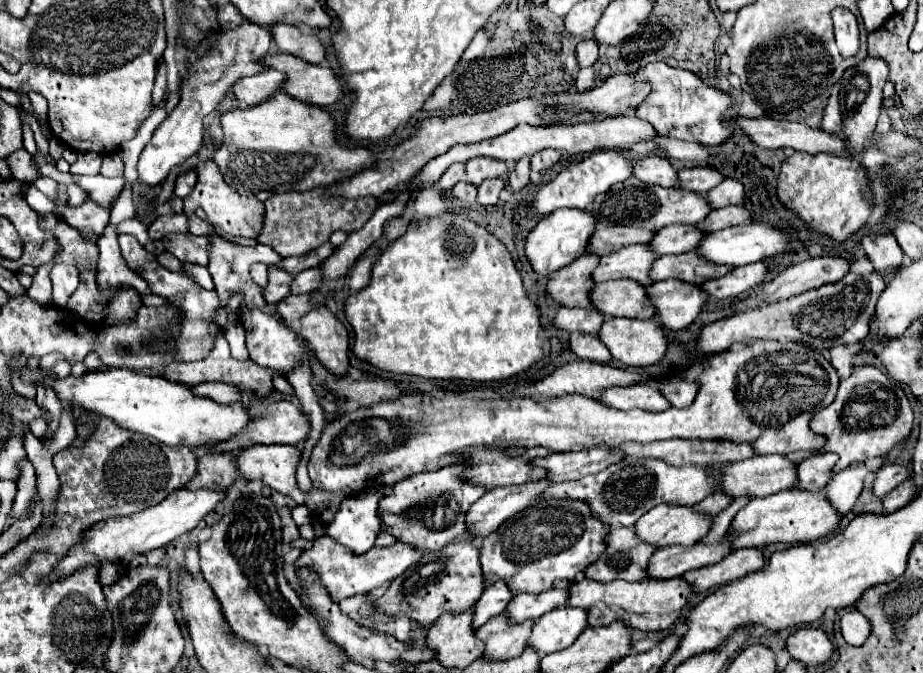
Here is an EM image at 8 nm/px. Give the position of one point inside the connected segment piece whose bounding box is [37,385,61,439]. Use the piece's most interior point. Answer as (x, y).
(46, 397)

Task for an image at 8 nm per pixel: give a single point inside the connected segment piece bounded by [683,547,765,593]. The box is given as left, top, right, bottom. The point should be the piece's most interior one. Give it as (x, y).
(743, 561)

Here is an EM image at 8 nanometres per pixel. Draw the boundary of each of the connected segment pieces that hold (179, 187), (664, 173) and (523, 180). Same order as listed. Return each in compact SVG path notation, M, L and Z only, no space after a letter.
M195 171L183 173L183 175L179 175L173 193L175 193L177 197L185 197L185 195L195 187L195 183L197 183L197 173L195 173Z
M645 157L635 163L635 177L661 187L679 187L679 177L665 157Z
M523 157L523 161L517 161L509 171L509 183L515 193L525 189L529 185L529 159Z

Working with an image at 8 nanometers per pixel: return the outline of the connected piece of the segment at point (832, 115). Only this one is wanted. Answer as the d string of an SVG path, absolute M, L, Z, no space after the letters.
M871 55L861 59L855 67L849 67L839 79L839 83L833 85L821 123L823 129L835 129L839 137L847 137L847 141L851 141L851 145L859 149L859 145L863 145L869 133L875 131L879 107L883 103L883 85L887 81L887 75L889 75L889 65L883 59Z

